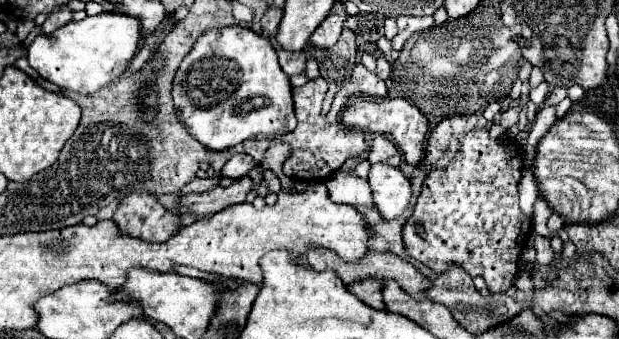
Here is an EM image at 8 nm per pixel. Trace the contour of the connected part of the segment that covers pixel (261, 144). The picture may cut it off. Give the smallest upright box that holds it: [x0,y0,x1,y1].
[244,139,270,163]

